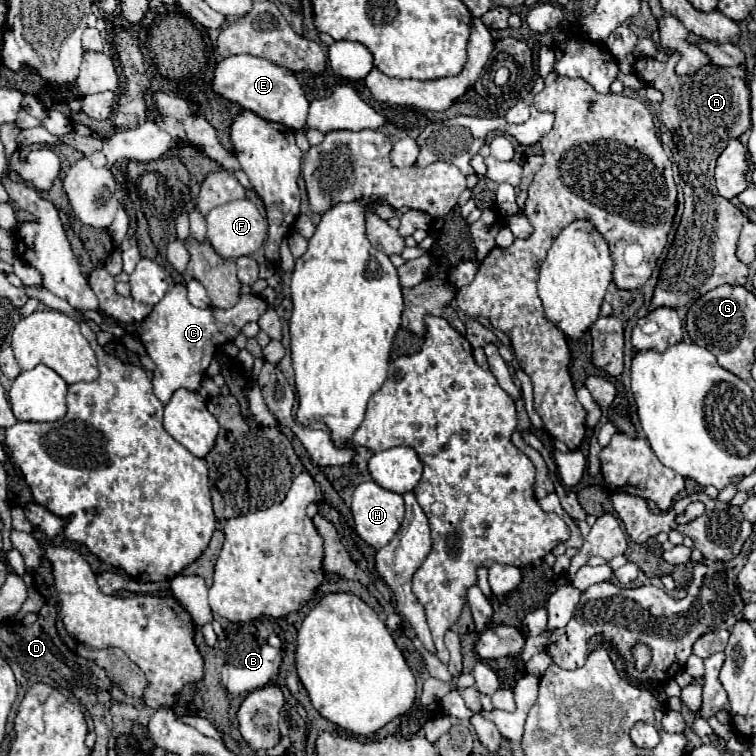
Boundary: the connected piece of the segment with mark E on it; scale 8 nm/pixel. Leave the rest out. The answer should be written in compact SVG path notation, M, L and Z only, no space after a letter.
M231 55L225 57L215 65L213 81L209 83L211 91L217 95L239 103L243 109L253 111L261 119L281 123L293 131L299 131L305 127L307 121L307 107L309 101L305 99L305 93L301 85L297 83L295 75L283 67L277 67L275 63L267 59L259 59L253 55Z

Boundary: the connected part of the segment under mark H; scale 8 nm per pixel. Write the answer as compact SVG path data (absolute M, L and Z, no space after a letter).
M375 481L357 485L351 503L355 531L375 549L385 547L401 527L403 497L379 487Z

